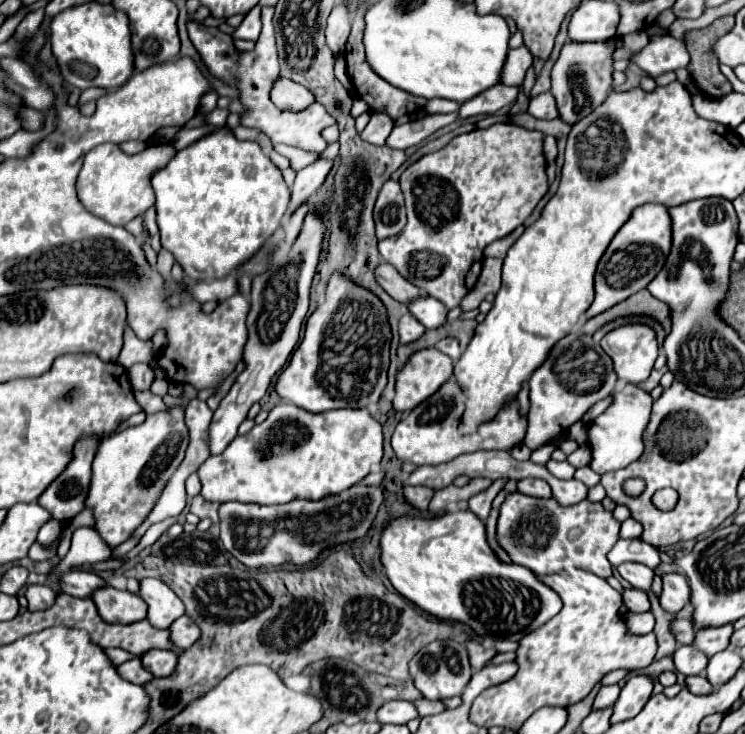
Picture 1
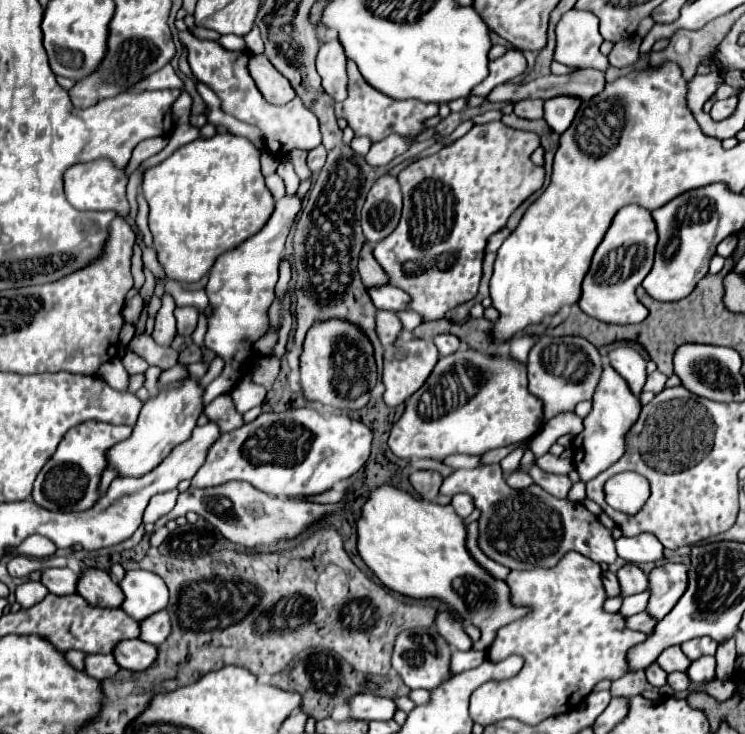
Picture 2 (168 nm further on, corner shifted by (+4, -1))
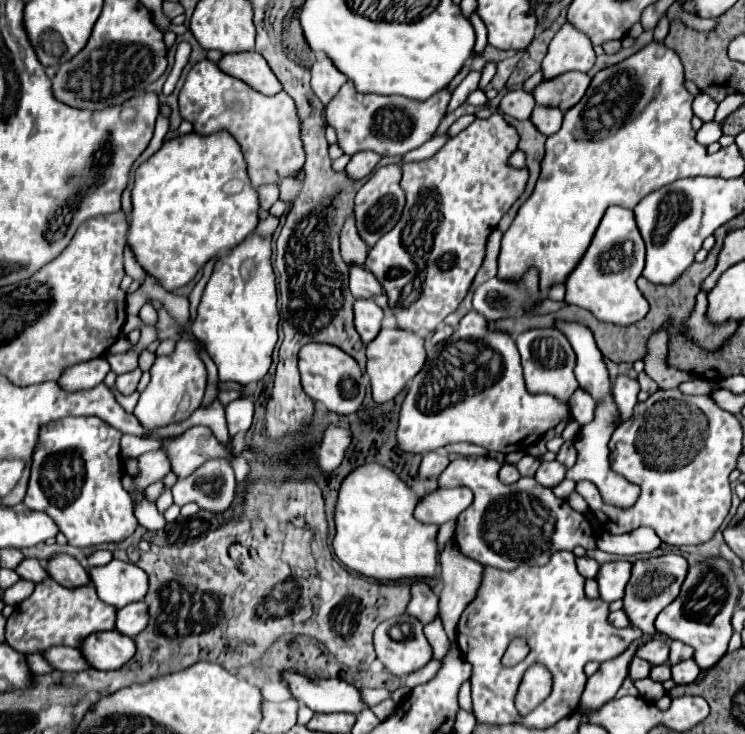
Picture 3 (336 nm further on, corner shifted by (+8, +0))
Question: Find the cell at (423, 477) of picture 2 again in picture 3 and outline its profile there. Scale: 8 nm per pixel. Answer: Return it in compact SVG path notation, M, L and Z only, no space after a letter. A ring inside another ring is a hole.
M427 453L421 461L421 469L419 469L419 477L427 479L427 477L439 477L441 471L449 465L449 457L445 453Z

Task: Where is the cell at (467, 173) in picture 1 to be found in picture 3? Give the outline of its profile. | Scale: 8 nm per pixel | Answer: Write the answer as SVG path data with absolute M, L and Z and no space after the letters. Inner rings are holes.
M493 113L489 119L475 119L467 129L451 137L433 157L401 165L401 187L407 195L403 217L393 231L389 231L383 239L377 241L375 247L369 249L365 261L365 269L377 277L383 293L389 299L385 313L395 319L399 329L435 331L437 325L449 313L453 313L467 295L471 281L483 263L489 233L519 199L529 177L527 169L507 167L507 159L517 149L517 143L517 131L503 119L503 115Z

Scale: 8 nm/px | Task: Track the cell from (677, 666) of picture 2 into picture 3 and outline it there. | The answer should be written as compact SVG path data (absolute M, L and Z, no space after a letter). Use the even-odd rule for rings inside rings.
M655 639L639 645L635 651L637 657L649 661L651 665L667 663L667 653L669 653L669 643L667 641L655 641Z

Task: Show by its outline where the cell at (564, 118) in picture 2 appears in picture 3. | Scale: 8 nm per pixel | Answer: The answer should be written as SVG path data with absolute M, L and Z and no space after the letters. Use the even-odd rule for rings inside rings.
M537 105L531 113L531 123L537 127L537 131L541 131L543 135L553 135L559 131L563 121L563 113L559 109L547 109Z

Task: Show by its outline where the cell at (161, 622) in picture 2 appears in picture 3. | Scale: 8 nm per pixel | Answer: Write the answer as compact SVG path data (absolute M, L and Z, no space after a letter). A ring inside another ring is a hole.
M135 601L131 605L125 605L123 609L117 609L115 629L119 633L135 637L139 631L143 631L143 625L147 625L147 603L145 601Z

